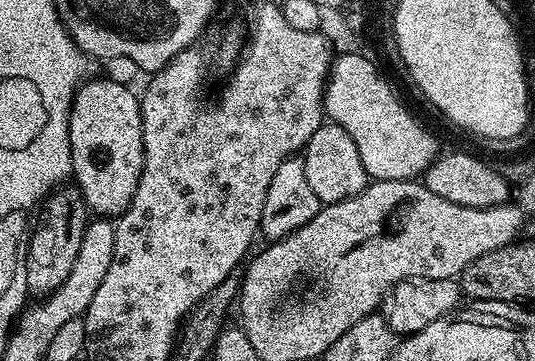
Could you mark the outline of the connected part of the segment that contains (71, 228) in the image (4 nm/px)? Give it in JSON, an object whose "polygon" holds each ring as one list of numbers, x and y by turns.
{"polygon":[[59,185,42,200,26,245,26,289,31,296,51,295,68,281,76,253,80,253,80,241,84,241,87,222,88,208,77,185]]}

